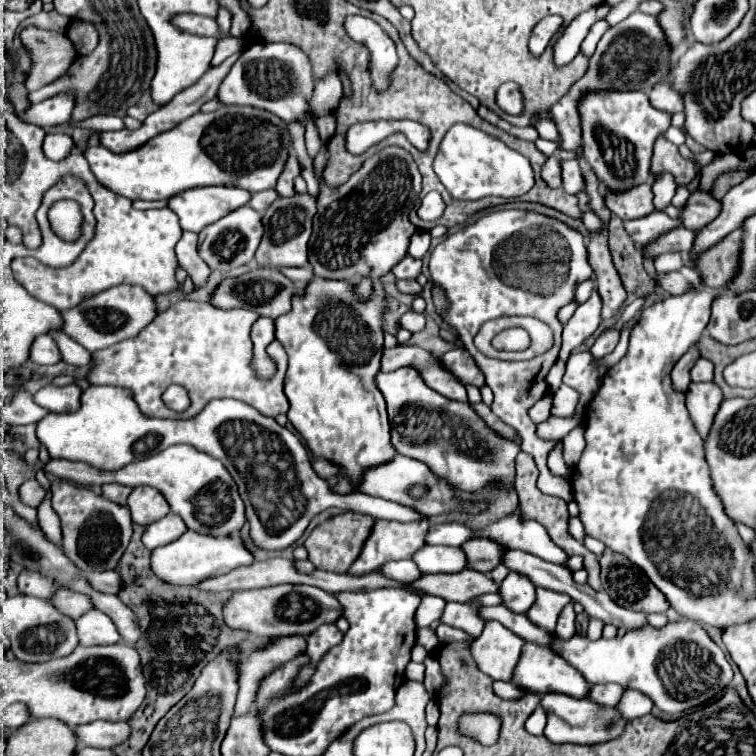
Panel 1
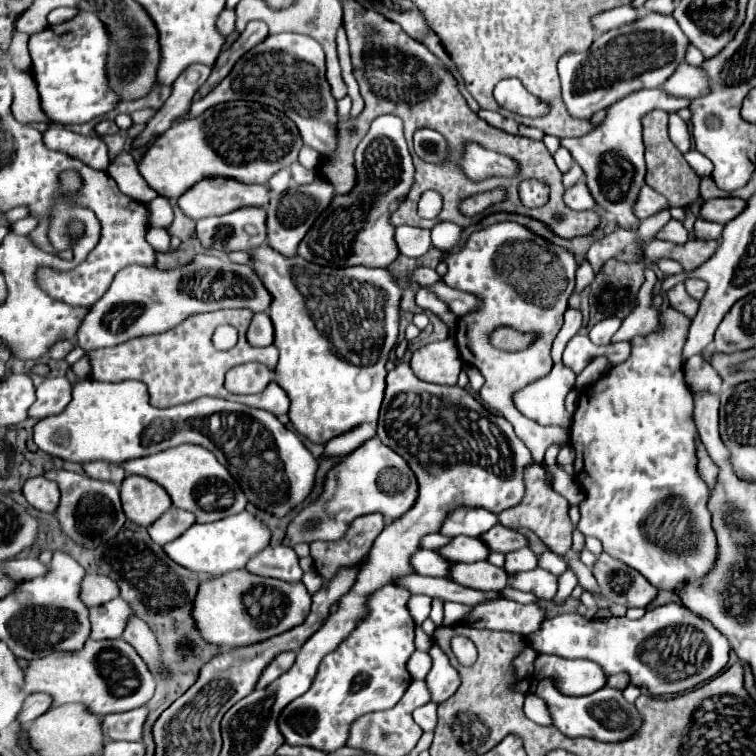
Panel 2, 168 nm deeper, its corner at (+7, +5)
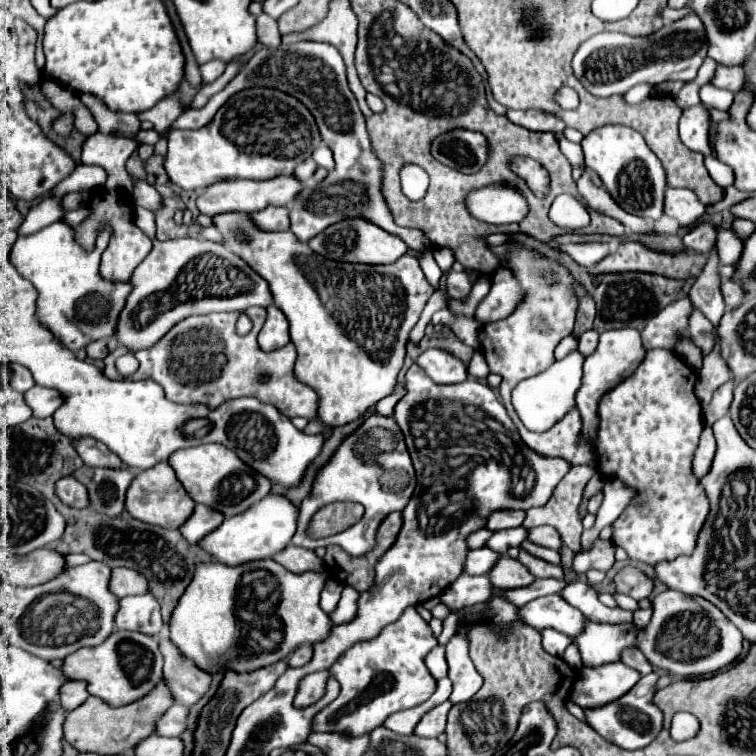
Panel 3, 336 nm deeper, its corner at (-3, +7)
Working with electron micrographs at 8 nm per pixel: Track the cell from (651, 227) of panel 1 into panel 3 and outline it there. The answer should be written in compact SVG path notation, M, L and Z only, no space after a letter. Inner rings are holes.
M696 223L682 237L682 243L688 249L694 249L694 251L700 251L700 253L708 253L716 243L716 231L712 229L710 223Z

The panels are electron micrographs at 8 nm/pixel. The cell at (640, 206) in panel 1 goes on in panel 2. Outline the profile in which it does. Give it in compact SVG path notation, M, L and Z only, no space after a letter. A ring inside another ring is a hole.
M644 185L642 191L640 191L640 197L636 201L636 207L634 207L634 213L640 217L640 219L646 219L646 217L652 217L664 209L670 209L670 203L668 199L664 199L664 195L656 193L652 187Z

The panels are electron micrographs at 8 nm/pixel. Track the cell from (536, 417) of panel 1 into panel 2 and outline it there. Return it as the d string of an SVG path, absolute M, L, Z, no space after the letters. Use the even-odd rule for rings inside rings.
M558 363L548 375L536 379L536 383L516 391L514 405L524 417L540 425L560 425L568 429L572 417L564 407L564 399L574 389L574 383L574 371Z

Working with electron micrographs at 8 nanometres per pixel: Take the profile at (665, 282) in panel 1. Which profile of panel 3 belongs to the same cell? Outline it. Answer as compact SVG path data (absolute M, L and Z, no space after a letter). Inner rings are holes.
M722 279L720 291L724 295L724 301L726 301L726 307L728 309L736 309L744 301L742 289L740 289L740 285L734 279Z

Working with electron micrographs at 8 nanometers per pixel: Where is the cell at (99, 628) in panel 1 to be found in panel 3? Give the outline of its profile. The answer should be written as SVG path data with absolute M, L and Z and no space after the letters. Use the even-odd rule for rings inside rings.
M150 593L122 597L118 605L120 607L114 617L114 629L138 631L144 635L158 635L162 631L160 605Z

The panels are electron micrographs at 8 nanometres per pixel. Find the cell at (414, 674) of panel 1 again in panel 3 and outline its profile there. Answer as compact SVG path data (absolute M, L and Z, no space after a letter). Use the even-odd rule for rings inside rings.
M436 645L428 655L426 655L426 667L432 673L434 679L442 679L448 673L448 665L444 659L444 647Z

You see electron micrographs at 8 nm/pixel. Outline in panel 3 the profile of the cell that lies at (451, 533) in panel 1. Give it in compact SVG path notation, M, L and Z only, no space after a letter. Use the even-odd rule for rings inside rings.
M508 509L492 511L486 519L486 529L500 531L500 529L508 529L508 527L520 527L522 517L524 517L524 511L508 511Z

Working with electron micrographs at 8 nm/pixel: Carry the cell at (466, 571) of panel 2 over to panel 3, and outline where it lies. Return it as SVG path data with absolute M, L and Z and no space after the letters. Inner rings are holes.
M506 555L498 559L498 563L494 565L494 569L490 569L488 579L498 589L526 587L526 585L530 585L534 581L534 577L530 577L528 569L522 567L522 563L518 563L516 559L510 559Z

